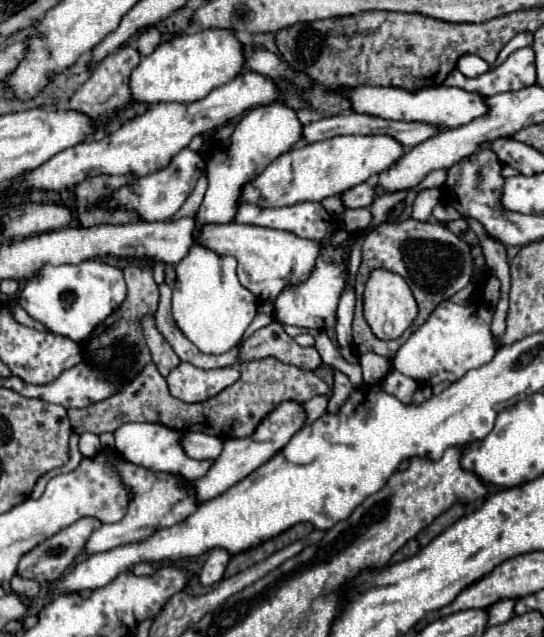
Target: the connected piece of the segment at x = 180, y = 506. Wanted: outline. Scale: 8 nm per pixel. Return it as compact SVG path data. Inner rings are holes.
M124 459L118 463L118 471L120 471L120 477L124 479L124 485L130 487L132 491L128 513L124 515L122 521L112 525L102 525L100 531L94 531L92 539L88 539L88 547L86 547L88 553L104 553L126 543L144 541L160 529L168 529L176 523L182 523L186 517L190 517L198 509L194 487L174 473L156 473L140 465L128 463Z

